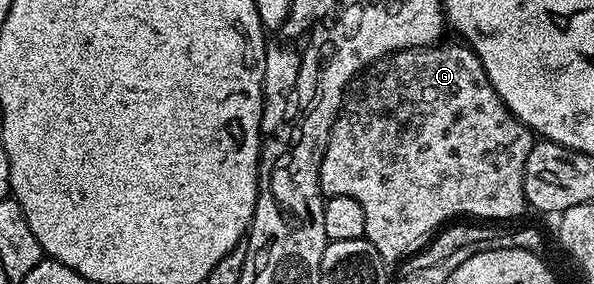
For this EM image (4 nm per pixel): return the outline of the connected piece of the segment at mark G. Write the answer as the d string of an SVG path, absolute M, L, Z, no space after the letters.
M433 45L396 51L393 55L387 55L367 68L358 79L361 87L353 86L351 88L350 94L343 101L339 115L332 122L332 132L322 157L321 191L325 196L354 197L354 201L358 201L358 205L362 205L362 213L366 213L365 236L374 245L374 249L378 249L380 258L388 265L392 265L395 259L404 261L423 251L432 242L437 232L457 217L471 217L476 221L500 221L496 219L516 219L523 211L526 211L524 170L526 169L526 157L530 157L530 149L534 142L534 132L522 121L518 121L518 117L514 117L514 113L510 113L510 109L502 101L502 97L498 97L494 85L490 85L490 81L486 77L486 69L482 69L480 58L473 53L471 47L467 45L444 46Z

